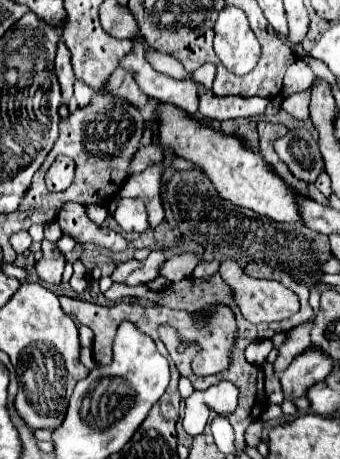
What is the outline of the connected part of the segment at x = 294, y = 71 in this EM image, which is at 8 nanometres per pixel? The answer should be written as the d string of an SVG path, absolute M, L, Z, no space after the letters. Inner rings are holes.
M296 60L288 72L284 74L284 88L282 88L282 96L292 96L296 92L304 92L308 90L308 86L314 82L314 72L312 68L304 62L304 60Z

